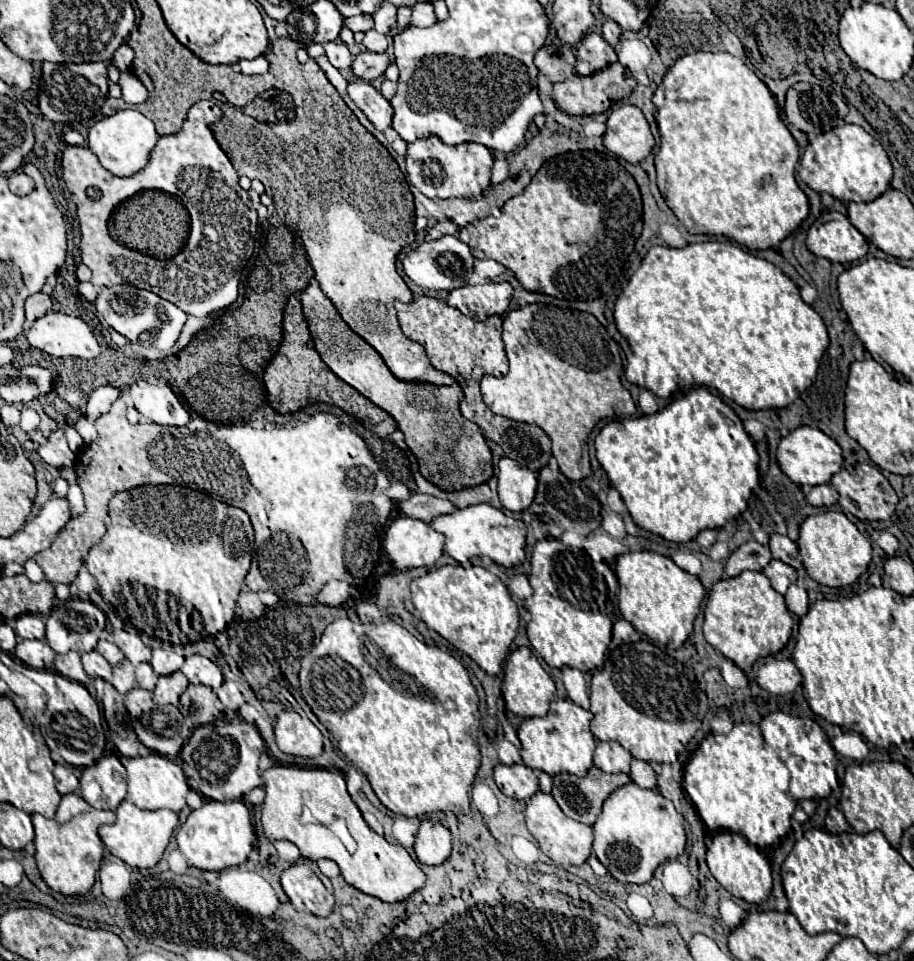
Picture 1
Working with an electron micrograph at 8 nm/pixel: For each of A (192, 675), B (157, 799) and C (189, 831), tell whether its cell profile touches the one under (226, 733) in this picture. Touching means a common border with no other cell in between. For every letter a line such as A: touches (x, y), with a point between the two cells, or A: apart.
A: apart
B: touches (185, 776)
C: touches (224, 801)

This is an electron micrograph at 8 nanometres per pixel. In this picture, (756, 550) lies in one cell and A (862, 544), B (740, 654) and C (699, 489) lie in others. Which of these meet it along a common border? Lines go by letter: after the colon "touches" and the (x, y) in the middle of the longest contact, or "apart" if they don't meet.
A: apart
B: touches (743, 571)
C: apart

